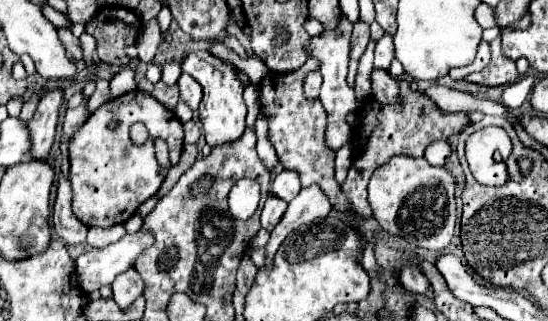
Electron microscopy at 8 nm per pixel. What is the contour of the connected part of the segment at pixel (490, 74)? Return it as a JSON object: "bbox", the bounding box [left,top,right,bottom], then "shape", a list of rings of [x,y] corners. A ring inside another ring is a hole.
{"bbox":[465,37,519,85],"shape":[[[501,37],[491,41],[491,63],[479,71],[467,75],[465,81],[473,81],[479,85],[509,85],[519,79],[519,73],[515,69],[515,61],[507,59],[501,53]]]}

